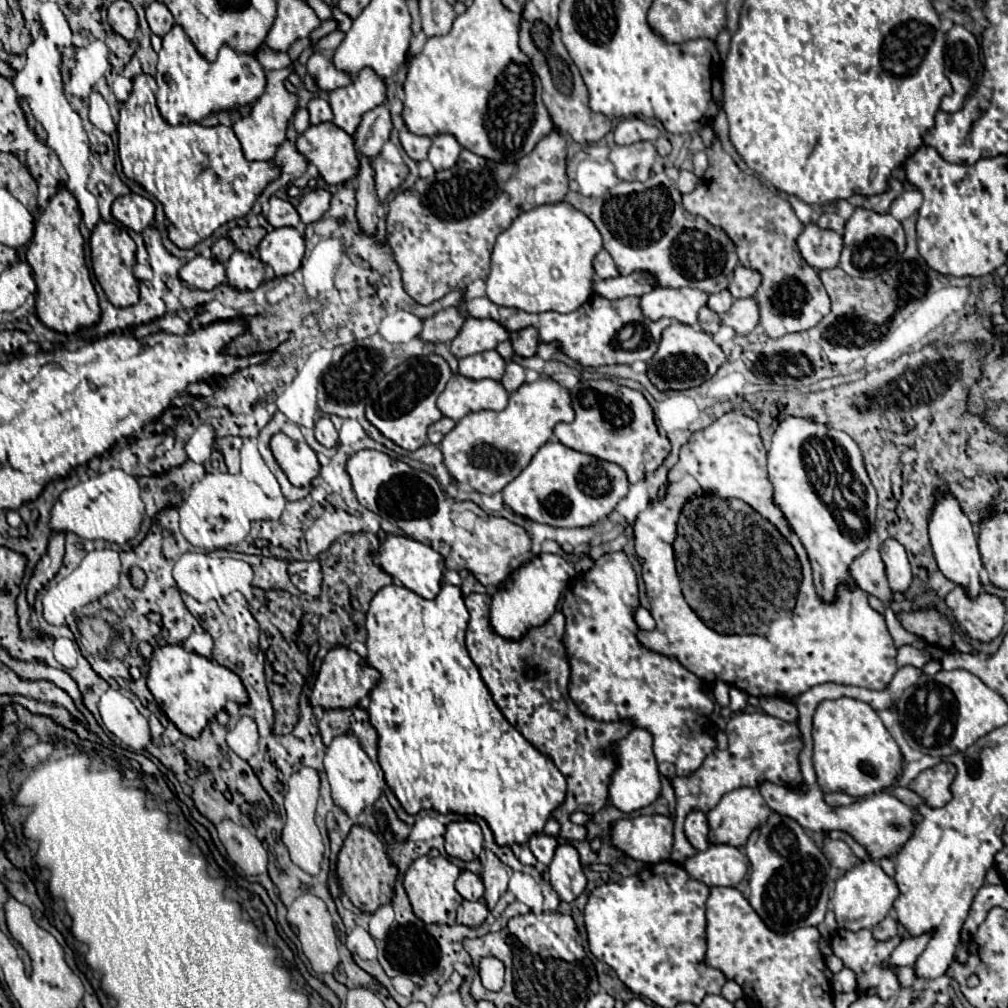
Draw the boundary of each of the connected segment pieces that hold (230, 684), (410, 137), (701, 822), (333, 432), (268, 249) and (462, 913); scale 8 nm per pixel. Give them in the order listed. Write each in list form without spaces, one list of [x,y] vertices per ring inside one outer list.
[[[162,646],[154,652],[150,660],[148,688],[176,728],[190,738],[198,738],[206,724],[226,708],[226,702],[234,700],[236,704],[248,704],[248,692],[232,670],[204,656],[196,656],[194,652],[186,652],[182,646]]]
[[[402,128],[400,130],[400,142],[402,142],[402,148],[406,150],[406,154],[414,160],[426,160],[428,158],[428,148],[432,144],[432,140],[428,136],[416,136],[412,134],[410,130]]]
[[[694,808],[684,822],[684,834],[688,838],[688,842],[696,848],[696,850],[706,850],[708,844],[708,820],[706,814],[700,812],[698,808]]]
[[[322,416],[316,420],[316,426],[314,426],[314,432],[316,432],[316,440],[326,446],[326,448],[334,448],[338,444],[338,430],[334,428],[332,420],[328,416]]]
[[[290,226],[274,228],[262,238],[258,250],[260,258],[274,268],[276,276],[292,274],[300,268],[304,256],[304,236]]]
[[[462,900],[458,908],[458,922],[466,926],[480,926],[488,916],[484,900]]]

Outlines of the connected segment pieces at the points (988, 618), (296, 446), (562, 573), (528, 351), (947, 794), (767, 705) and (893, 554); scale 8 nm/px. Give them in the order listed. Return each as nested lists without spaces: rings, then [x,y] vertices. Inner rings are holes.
[[[954,586],[946,596],[946,604],[952,608],[964,632],[984,642],[998,636],[1006,622],[1004,600],[984,590],[976,598],[970,598],[962,586]]]
[[[278,432],[272,436],[270,446],[274,458],[294,486],[310,486],[312,478],[318,476],[320,462],[316,452],[304,440],[292,442],[288,436]]]
[[[538,554],[534,556],[526,566],[516,570],[512,578],[502,584],[500,590],[492,596],[490,604],[490,622],[496,634],[512,640],[520,640],[528,628],[544,624],[558,606],[562,590],[568,586],[568,582],[576,576],[574,568],[556,554]]]
[[[532,326],[522,328],[520,332],[514,332],[514,334],[510,336],[510,340],[512,340],[514,352],[516,352],[518,356],[524,356],[524,358],[534,356],[534,354],[536,354],[536,348],[538,348],[538,344],[540,344],[540,340],[538,340],[538,330],[532,328]]]
[[[942,762],[936,768],[924,770],[912,784],[910,790],[914,790],[916,794],[924,796],[928,806],[938,808],[944,806],[952,800],[952,792],[950,792],[950,784],[956,776],[956,768],[948,762]]]
[[[760,696],[758,700],[760,700],[762,710],[766,714],[770,714],[770,716],[776,716],[776,718],[782,718],[782,720],[788,720],[788,722],[796,720],[796,716],[798,716],[796,708],[790,702],[784,702],[782,698],[776,698],[776,696]]]
[[[888,538],[880,544],[880,556],[886,566],[886,578],[888,578],[890,590],[906,592],[912,582],[912,572],[910,572],[910,564],[906,558],[904,546],[898,540]]]

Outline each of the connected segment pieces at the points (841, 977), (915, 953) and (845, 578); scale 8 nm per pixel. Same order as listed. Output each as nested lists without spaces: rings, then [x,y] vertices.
[[[842,968],[838,974],[832,976],[834,992],[854,992],[856,990],[856,976],[852,970]]]
[[[928,930],[920,936],[908,936],[900,942],[900,946],[894,950],[892,958],[884,962],[883,966],[885,968],[890,966],[914,966],[914,962],[918,960],[918,956],[924,952],[928,940],[932,938],[934,930]]]
[[[788,416],[780,420],[774,430],[772,446],[768,450],[768,476],[774,484],[776,506],[782,510],[810,556],[814,586],[818,594],[824,600],[834,600],[838,584],[850,582],[848,568],[852,560],[868,548],[868,534],[876,520],[876,490],[864,468],[858,444],[846,432],[820,424],[814,418]]]

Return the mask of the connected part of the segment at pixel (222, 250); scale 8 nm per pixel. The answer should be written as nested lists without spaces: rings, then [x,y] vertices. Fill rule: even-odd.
[[[220,238],[220,240],[216,240],[214,246],[212,246],[212,256],[214,256],[216,260],[220,260],[222,264],[226,264],[226,262],[230,260],[230,256],[232,256],[234,250],[236,250],[236,246],[232,244],[232,240]]]

